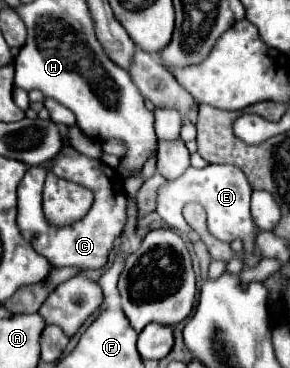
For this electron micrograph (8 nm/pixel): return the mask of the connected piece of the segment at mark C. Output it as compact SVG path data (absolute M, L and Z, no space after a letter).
M73 147L61 149L61 153L55 157L55 165L51 171L61 179L81 183L83 187L91 189L95 193L93 207L81 221L77 221L69 227L61 227L61 229L51 227L45 221L45 215L41 213L41 191L43 191L47 171L43 167L31 167L25 173L25 177L21 179L19 191L17 191L17 195L19 195L17 225L21 229L21 235L33 245L33 249L37 253L47 257L51 261L51 265L55 265L55 267L73 265L79 269L101 269L107 263L115 237L123 231L123 227L127 223L127 195L119 181L117 171L111 169L109 165L105 165L103 161L81 155Z

